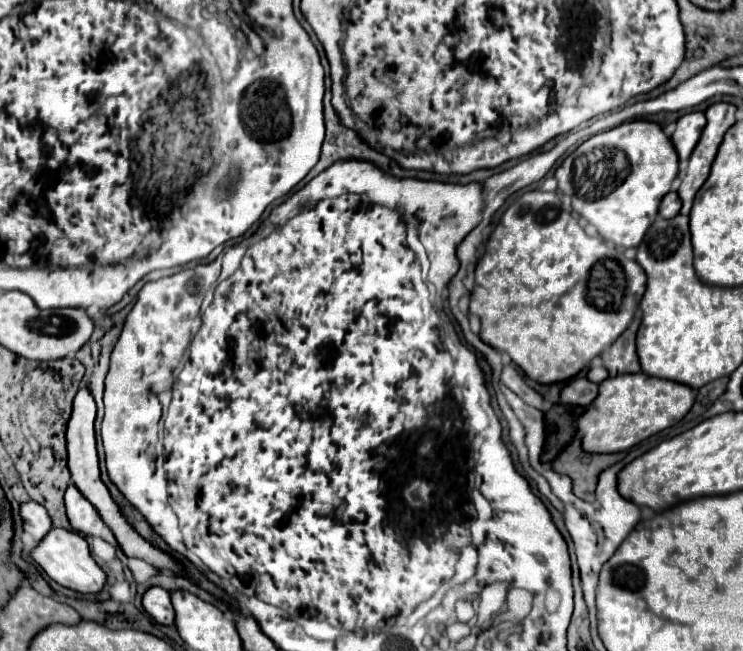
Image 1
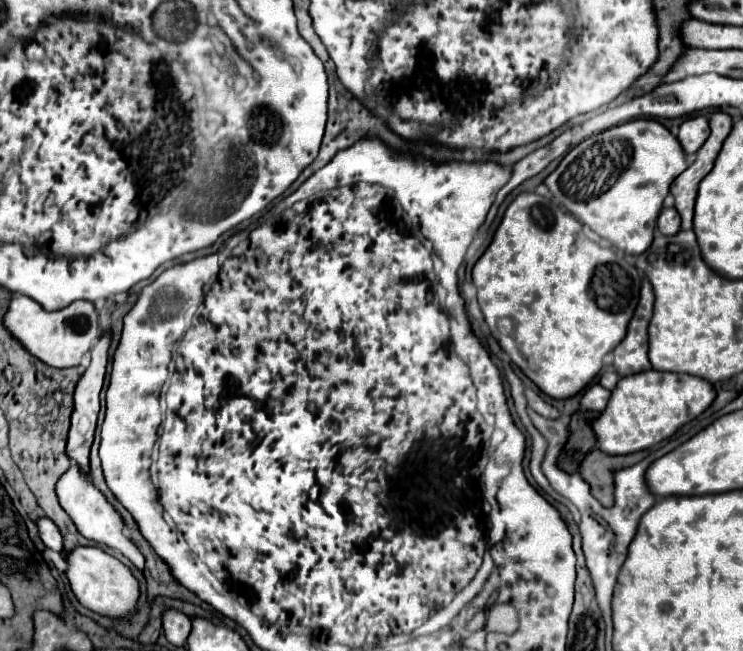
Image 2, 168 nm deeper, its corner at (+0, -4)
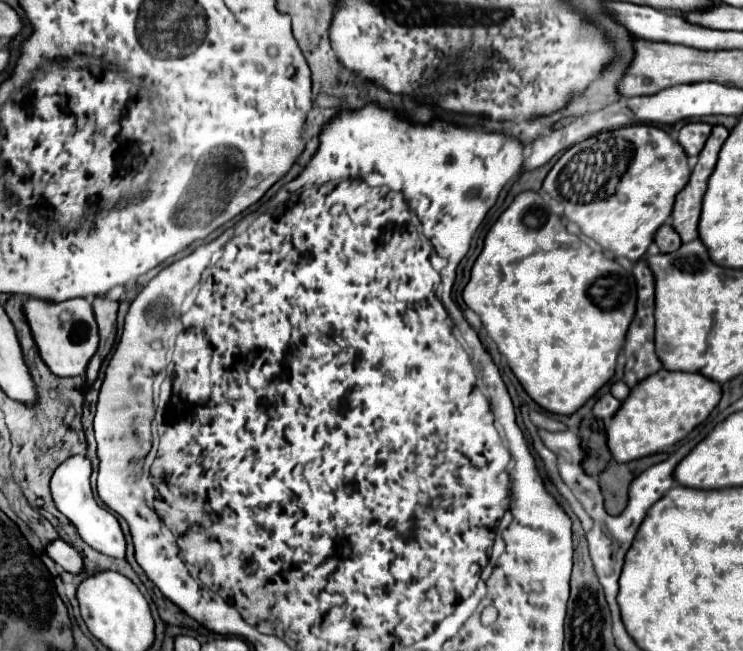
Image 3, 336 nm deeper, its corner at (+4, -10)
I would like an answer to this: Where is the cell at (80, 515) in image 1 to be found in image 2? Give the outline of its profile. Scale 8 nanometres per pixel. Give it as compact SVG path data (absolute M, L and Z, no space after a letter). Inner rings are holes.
M71 466L57 482L57 496L59 496L59 502L63 506L63 510L73 518L77 530L81 536L85 536L87 540L93 540L93 542L101 542L101 544L107 544L109 548L115 548L119 550L123 556L127 556L135 566L137 570L143 570L143 556L139 554L139 550L135 548L135 544L125 536L123 532L123 520L121 516L115 512L115 508L105 500L105 496L89 482L87 474L81 472L79 466Z

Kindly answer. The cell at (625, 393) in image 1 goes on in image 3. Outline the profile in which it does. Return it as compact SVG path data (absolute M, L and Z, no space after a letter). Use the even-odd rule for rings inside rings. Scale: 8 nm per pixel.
M659 370L639 382L607 426L607 446L617 462L631 462L683 440L721 400L721 384L701 374Z

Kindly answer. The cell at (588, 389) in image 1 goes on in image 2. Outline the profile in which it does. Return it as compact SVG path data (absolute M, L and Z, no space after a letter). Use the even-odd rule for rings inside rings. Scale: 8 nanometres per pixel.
M593 382L593 384L589 384L589 386L585 388L585 392L583 392L583 396L581 396L581 402L579 402L579 404L581 404L583 408L587 408L587 410L601 412L601 410L607 406L609 396L611 396L611 392L609 392L609 390L605 390L601 384Z

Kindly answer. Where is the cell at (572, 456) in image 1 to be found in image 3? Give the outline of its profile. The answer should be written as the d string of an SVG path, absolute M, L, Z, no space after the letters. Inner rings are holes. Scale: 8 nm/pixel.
M655 454L655 456L641 458L641 460L627 462L627 464L619 464L619 462L611 460L599 480L601 492L605 496L605 510L609 514L621 514L629 500L627 492L629 492L631 480L635 476L639 476L639 472L647 470L649 466L653 466L661 460L665 460L665 454Z

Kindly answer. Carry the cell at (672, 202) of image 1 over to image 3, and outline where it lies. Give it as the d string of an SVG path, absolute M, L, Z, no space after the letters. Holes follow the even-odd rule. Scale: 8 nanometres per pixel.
M667 224L659 228L659 232L655 234L655 242L657 242L657 246L659 246L659 250L661 250L663 254L675 252L675 250L681 246L679 234L677 234L671 226L667 226Z

